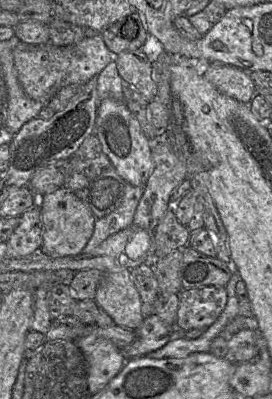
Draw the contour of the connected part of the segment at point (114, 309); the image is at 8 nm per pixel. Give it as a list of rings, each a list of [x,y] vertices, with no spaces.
[[[129,269],[104,273],[95,302],[117,326],[136,330],[144,320],[142,300]]]

